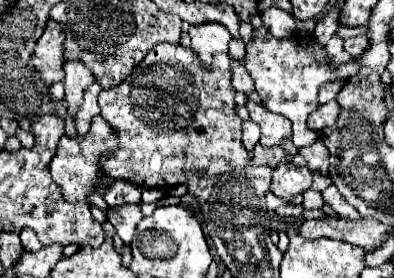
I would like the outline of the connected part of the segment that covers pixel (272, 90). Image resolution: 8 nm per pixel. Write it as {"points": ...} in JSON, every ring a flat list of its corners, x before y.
{"points":[[264,26,254,30,252,42,246,44,244,66,254,80,254,90,262,98,262,104,276,114,286,116,292,122,292,142,296,148,310,146,318,134,306,126,306,118,312,110,318,108,318,88,324,82,332,82,338,78,352,78,360,70,358,60,350,60,344,64,336,64,326,48,312,36,290,36,290,38,274,38]]}

